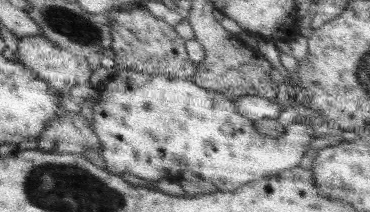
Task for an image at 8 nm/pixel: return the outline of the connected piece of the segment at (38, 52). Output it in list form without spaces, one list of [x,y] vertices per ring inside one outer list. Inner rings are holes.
[[[41,35],[20,37],[18,56],[21,64],[61,95],[68,95],[77,84],[88,84],[93,72],[85,57],[71,54]]]

